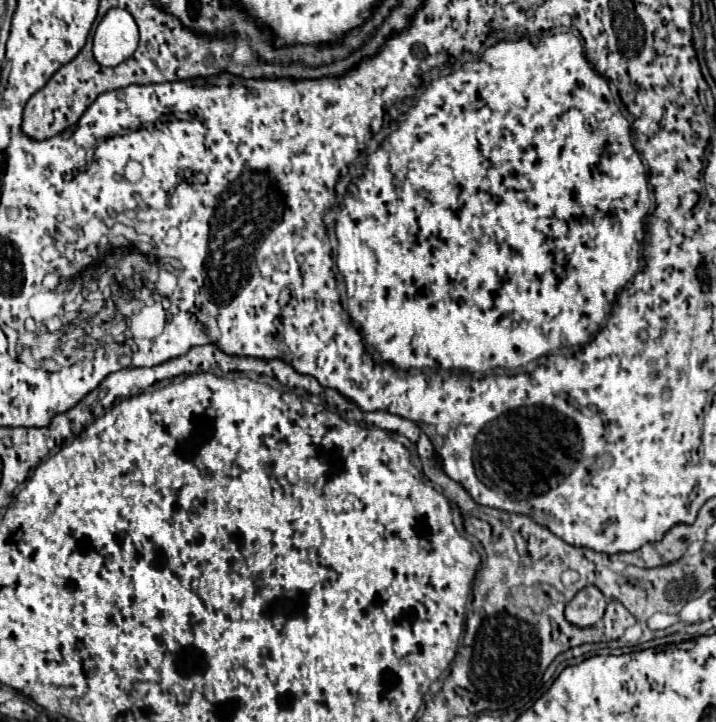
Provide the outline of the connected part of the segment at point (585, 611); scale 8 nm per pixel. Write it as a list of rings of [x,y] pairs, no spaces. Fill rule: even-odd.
[[[596,586],[582,588],[566,606],[566,620],[576,626],[592,626],[604,616],[606,598]]]

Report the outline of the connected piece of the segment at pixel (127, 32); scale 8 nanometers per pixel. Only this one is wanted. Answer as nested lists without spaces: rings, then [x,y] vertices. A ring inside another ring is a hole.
[[[112,8],[94,34],[94,58],[102,66],[118,66],[138,46],[138,26],[126,10]]]

